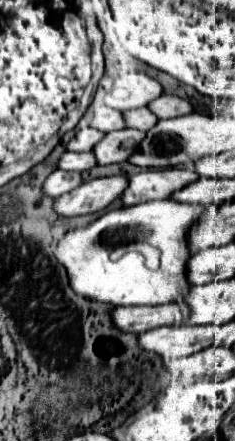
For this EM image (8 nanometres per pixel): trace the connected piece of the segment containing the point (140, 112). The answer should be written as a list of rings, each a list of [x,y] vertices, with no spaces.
[[[147,107],[143,109],[131,109],[125,113],[125,121],[127,121],[127,127],[133,127],[133,129],[139,129],[139,131],[147,131],[151,127],[155,127],[155,123],[159,121]]]

